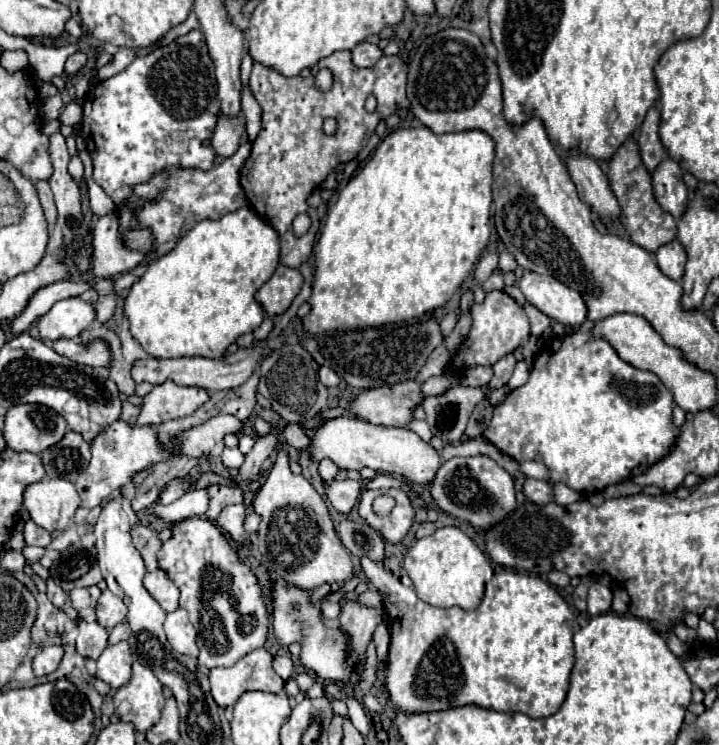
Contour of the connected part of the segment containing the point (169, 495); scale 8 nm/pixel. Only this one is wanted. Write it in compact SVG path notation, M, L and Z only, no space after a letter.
M171 480L171 482L165 486L159 502L161 502L161 504L171 504L171 502L175 502L179 496L185 494L187 488L189 488L189 484L187 484L185 480Z

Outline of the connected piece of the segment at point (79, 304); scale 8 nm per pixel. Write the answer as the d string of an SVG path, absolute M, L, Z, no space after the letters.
M81 298L59 300L39 322L41 338L59 340L59 338L75 338L95 320L93 304Z

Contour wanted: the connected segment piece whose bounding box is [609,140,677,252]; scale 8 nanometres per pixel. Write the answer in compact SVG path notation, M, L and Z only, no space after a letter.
M627 140L615 156L609 160L609 182L611 190L615 192L619 206L621 206L621 222L627 228L633 244L655 252L659 246L671 242L677 234L677 222L671 214L663 212L661 206L655 202L653 188L651 188L651 174L643 166L639 158L639 146L635 140Z

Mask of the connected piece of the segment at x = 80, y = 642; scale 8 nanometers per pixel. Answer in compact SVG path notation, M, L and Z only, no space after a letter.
M79 622L79 636L77 636L77 652L83 658L97 660L99 654L107 648L107 630L97 622Z

